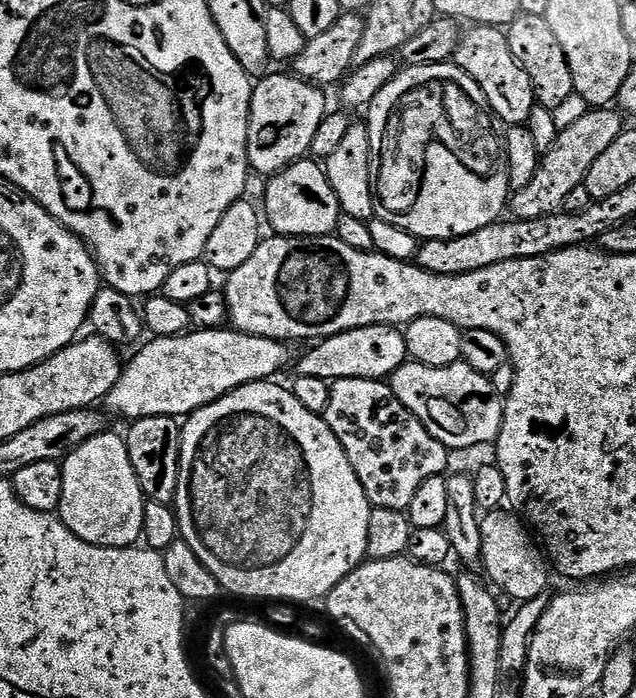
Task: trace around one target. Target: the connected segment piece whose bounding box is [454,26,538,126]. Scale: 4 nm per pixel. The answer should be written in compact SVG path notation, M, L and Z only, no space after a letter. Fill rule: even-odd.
M472 26L461 35L460 44L456 48L455 64L478 86L482 86L482 94L486 94L486 102L492 107L492 115L501 125L524 126L530 118L530 110L538 107L534 86L530 86L530 78L526 70L518 66L514 54L510 54L507 35L501 29L487 26Z

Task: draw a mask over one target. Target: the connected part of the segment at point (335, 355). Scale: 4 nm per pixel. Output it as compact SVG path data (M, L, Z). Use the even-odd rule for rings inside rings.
M390 324L362 326L358 330L346 330L326 339L313 343L304 357L294 364L296 376L333 380L382 380L387 381L409 359L408 347L403 331Z

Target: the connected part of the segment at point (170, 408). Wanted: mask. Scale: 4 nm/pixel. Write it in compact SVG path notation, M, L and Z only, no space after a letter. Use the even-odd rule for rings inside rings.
M228 326L189 330L183 336L157 336L133 351L137 352L132 361L121 367L118 382L102 404L109 413L125 416L128 422L155 416L187 418L202 406L238 390L238 386L279 377L276 375L294 360L288 347L283 340L237 332Z

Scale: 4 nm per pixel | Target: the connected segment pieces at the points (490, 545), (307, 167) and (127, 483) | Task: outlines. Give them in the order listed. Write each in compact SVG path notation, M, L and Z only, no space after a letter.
M508 510L486 512L480 520L480 528L482 568L485 573L488 571L487 579L499 591L510 594L516 602L533 600L549 591L547 589L548 572L550 573L549 561L541 545L534 539L533 533L521 517Z
M312 158L295 160L267 181L262 212L277 236L331 236L342 214L327 171Z
M105 430L64 458L62 502L57 513L78 538L103 548L129 548L143 537L147 499L130 463L127 441Z

